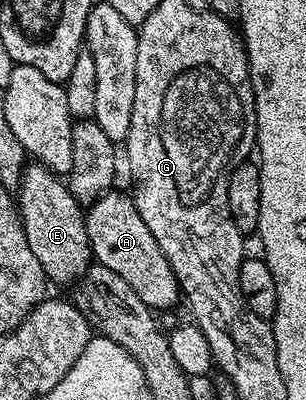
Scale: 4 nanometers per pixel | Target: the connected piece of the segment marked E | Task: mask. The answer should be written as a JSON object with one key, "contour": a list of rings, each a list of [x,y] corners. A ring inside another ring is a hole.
{"contour":[[[28,163],[17,189],[17,207],[29,250],[33,250],[37,262],[41,262],[48,281],[52,285],[82,281],[83,275],[93,263],[87,217],[84,205],[69,191],[64,177],[55,175],[41,163]]]}

